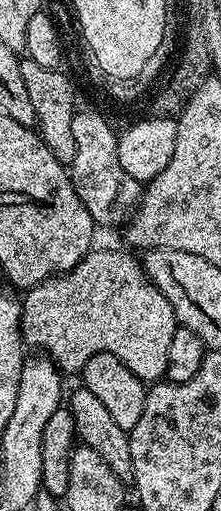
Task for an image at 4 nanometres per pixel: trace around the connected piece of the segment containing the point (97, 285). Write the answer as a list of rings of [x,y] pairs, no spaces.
[[[93,248],[68,273],[55,274],[27,290],[20,306],[20,336],[25,346],[32,348],[33,345],[36,348],[33,350],[43,351],[65,374],[79,374],[91,357],[109,353],[122,359],[122,363],[126,363],[140,381],[159,382],[168,371],[170,339],[174,339],[178,322],[166,295],[158,291],[158,287],[144,274],[141,258],[128,253],[120,249]]]

